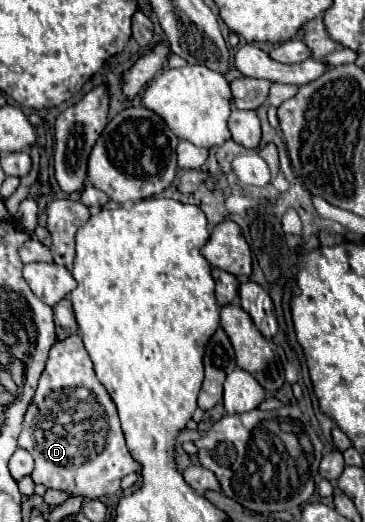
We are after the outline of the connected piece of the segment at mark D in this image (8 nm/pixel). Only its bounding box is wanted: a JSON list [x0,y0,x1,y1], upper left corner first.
[18,335,140,499]

